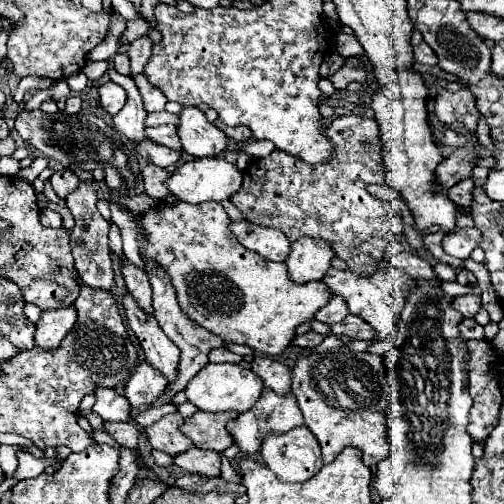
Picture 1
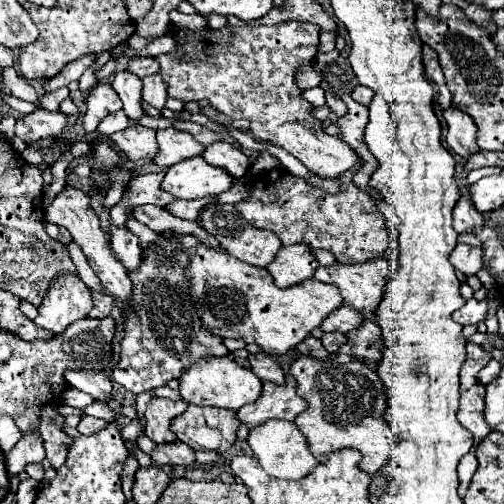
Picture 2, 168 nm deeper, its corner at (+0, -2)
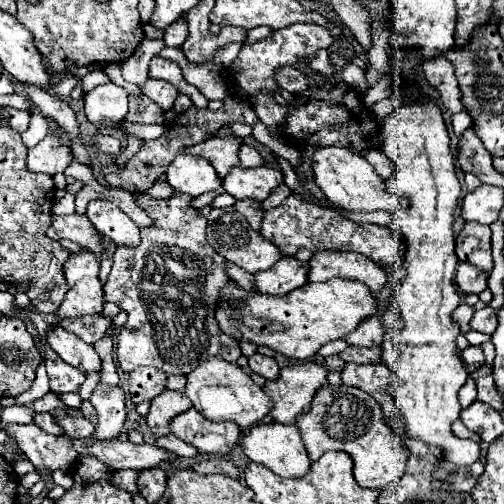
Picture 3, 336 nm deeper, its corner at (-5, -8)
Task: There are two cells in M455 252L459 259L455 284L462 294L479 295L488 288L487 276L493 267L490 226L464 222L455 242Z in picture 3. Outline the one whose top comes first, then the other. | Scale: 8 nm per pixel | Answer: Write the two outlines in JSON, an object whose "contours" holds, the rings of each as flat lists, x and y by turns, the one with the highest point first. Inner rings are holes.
{"contours":[[[473,221,464,222,455,242,455,252,459,261,475,264,478,270,489,275,493,267,490,226]],[[459,261,455,273,455,284,462,294,474,293,479,295,488,288,487,276,475,264]]]}

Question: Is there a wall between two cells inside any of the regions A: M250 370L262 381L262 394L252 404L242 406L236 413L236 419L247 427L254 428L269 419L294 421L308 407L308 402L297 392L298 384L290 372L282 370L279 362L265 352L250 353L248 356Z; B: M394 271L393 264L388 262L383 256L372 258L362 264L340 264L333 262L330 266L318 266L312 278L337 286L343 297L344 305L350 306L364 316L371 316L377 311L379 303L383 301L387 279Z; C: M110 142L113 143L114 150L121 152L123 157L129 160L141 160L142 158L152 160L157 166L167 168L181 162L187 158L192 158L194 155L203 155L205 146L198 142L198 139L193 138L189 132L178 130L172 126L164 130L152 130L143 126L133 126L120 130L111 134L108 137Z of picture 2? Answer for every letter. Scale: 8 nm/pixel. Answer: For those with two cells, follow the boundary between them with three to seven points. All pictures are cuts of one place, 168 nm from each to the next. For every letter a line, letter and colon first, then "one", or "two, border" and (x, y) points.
A: two, border (286, 372), (284, 380), (280, 384), (273, 381), (262, 381)
B: one
C: two, border (156, 131), (155, 138), (158, 150), (152, 159)

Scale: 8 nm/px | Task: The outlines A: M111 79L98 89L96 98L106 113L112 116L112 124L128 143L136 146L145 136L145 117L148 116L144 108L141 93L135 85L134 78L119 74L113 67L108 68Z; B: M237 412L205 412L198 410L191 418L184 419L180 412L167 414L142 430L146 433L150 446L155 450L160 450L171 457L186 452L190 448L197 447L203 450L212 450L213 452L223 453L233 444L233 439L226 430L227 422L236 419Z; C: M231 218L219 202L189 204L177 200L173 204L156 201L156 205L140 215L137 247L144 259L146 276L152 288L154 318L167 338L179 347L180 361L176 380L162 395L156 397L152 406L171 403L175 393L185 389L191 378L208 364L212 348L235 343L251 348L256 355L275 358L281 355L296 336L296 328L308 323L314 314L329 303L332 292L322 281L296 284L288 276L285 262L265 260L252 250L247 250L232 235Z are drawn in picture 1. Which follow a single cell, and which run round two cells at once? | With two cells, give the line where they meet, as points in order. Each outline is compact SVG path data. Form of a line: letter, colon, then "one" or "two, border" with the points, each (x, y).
A: two, border (111, 81), (114, 81), (126, 91), (126, 102), (112, 116)
B: two, border (185, 419), (180, 425), (180, 431), (194, 446)
C: two, border (144, 260), (153, 260), (166, 273), (180, 309), (193, 322), (214, 332), (226, 343)

